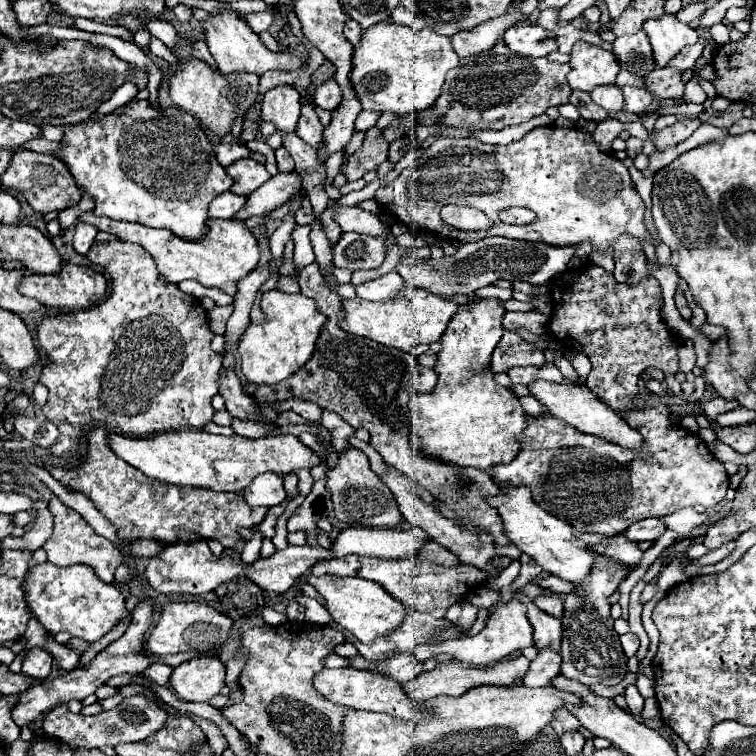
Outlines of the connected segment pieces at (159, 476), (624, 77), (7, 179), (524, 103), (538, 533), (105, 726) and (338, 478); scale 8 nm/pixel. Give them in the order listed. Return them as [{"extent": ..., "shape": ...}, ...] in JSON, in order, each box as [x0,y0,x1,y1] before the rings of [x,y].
[{"extent":[107,431,319,493],"shape":[[[165,431],[145,439],[131,439],[119,433],[109,433],[107,443],[119,459],[127,461],[131,467],[139,469],[151,479],[171,485],[189,485],[205,487],[213,491],[233,491],[241,493],[259,473],[277,473],[287,475],[297,469],[311,469],[319,463],[319,457],[313,455],[297,437],[293,435],[269,435],[259,439],[239,437],[239,435],[211,435],[207,431]]]},{"extent":[615,61,645,87],"shape":[[[618,61],[619,65],[621,65],[621,71],[619,71],[619,74],[617,75],[617,79],[615,81],[615,85],[617,87],[623,87],[626,85],[629,86],[636,86],[643,87],[643,83],[645,83],[645,77],[641,77],[641,75],[635,75],[635,73],[631,73],[631,71],[627,71],[625,67],[623,67],[623,63],[620,63]]]},{"extent":[1,149,81,213],"shape":[[[25,149],[15,151],[9,169],[1,175],[1,185],[9,187],[9,189],[17,189],[27,199],[27,203],[33,207],[33,211],[37,211],[37,213],[61,211],[61,209],[77,205],[81,199],[81,191],[75,187],[71,173],[59,159],[55,159],[53,155],[33,153],[33,151],[25,151]]]},{"extent":[415,41,571,129],"shape":[[[497,41],[495,47],[483,55],[475,55],[471,59],[459,59],[459,67],[453,67],[447,73],[445,85],[441,89],[441,97],[423,111],[415,113],[415,119],[419,125],[447,125],[447,127],[477,127],[477,129],[503,129],[507,125],[525,123],[537,115],[543,115],[547,107],[565,105],[569,103],[571,87],[567,83],[567,73],[571,67],[567,63],[551,63],[545,57],[523,57],[515,55],[505,47],[503,41]]]},{"extent":[487,487,599,583],"shape":[[[507,487],[501,489],[499,495],[487,497],[487,503],[499,511],[503,519],[505,535],[519,547],[521,553],[529,555],[539,567],[549,571],[551,575],[557,575],[561,579],[567,579],[571,583],[583,581],[587,571],[591,569],[591,563],[599,559],[599,553],[591,553],[585,549],[585,543],[577,539],[571,533],[571,525],[553,517],[545,509],[541,509],[533,499],[531,491],[527,487]]]},{"extent":[41,695,165,749],"shape":[[[135,695],[135,697],[125,697],[123,703],[119,703],[111,711],[101,711],[97,715],[81,715],[81,713],[71,713],[67,705],[57,705],[53,711],[49,711],[43,721],[41,729],[45,735],[55,737],[59,741],[69,743],[75,749],[95,749],[103,745],[119,745],[119,743],[135,743],[143,741],[147,735],[159,731],[159,727],[165,723],[165,711],[155,705],[155,701],[147,699],[145,695]]]},{"extent":[327,447,403,527],"shape":[[[347,447],[339,453],[339,461],[327,471],[327,491],[331,493],[335,515],[349,527],[397,527],[403,521],[395,497],[387,491],[385,483],[371,471],[367,455],[359,449]]]}]

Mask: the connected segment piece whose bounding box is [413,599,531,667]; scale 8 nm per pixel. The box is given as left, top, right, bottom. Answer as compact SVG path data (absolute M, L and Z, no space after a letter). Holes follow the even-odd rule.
M511 599L507 605L495 609L495 613L487 619L483 631L479 631L477 635L467 635L459 639L447 639L441 643L433 643L433 645L423 645L423 647L417 647L413 653L419 661L427 661L433 655L445 653L471 667L491 667L503 661L509 653L517 649L523 651L525 647L531 647L531 623L527 619L527 607L523 607L523 603L517 603L517 599ZM477 659L483 659L483 661L477 661Z

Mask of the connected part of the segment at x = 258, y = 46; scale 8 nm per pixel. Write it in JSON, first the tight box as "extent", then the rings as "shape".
{"extent":[203,9,303,75],"shape":[[[223,9],[223,11],[217,11],[217,13],[209,13],[209,17],[203,21],[203,29],[205,29],[205,43],[209,47],[209,53],[213,55],[217,69],[223,75],[233,73],[233,71],[251,71],[255,75],[263,75],[263,73],[273,71],[273,69],[291,71],[291,69],[297,69],[297,67],[303,65],[301,59],[295,57],[293,53],[269,51],[263,45],[263,41],[259,39],[259,35],[249,27],[249,23],[237,11]]]}

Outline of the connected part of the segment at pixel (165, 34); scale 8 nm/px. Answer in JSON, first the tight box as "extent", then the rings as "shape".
{"extent":[145,19,179,47],"shape":[[[153,19],[153,21],[145,23],[145,25],[147,25],[149,33],[151,33],[151,35],[155,35],[157,39],[161,39],[161,41],[163,41],[167,47],[173,47],[173,45],[179,41],[177,31],[173,29],[173,25],[169,25],[169,23],[165,23],[165,21]]]}

